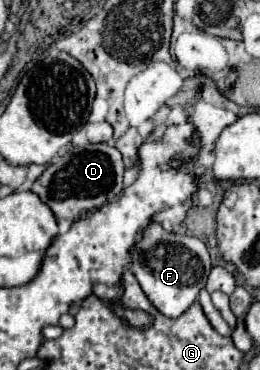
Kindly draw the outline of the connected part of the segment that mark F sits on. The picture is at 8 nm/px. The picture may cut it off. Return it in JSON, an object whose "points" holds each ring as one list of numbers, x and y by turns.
{"points":[[158,224,144,230,144,238,132,248,132,272,150,302,168,318,178,318,198,298,210,274,210,254,202,240,178,232,164,232]]}

